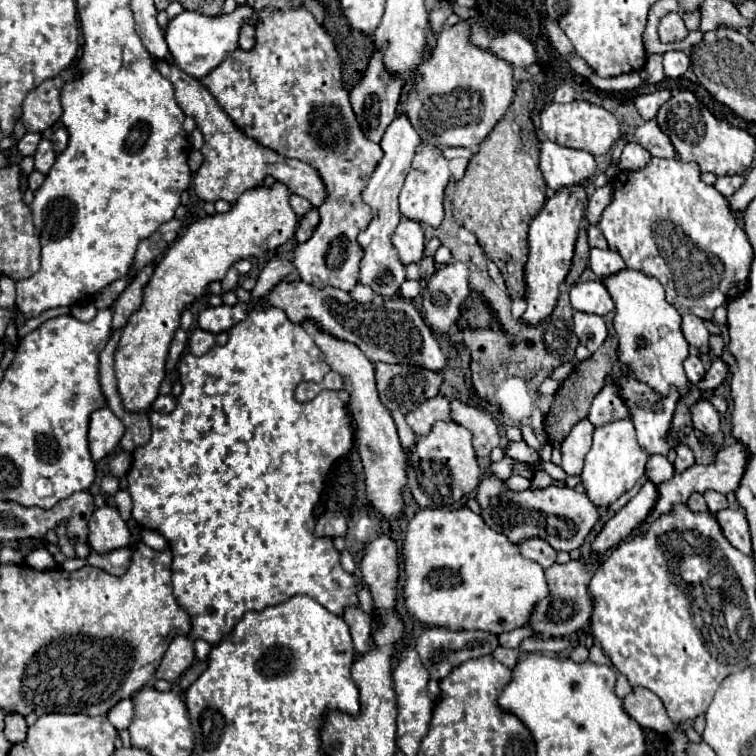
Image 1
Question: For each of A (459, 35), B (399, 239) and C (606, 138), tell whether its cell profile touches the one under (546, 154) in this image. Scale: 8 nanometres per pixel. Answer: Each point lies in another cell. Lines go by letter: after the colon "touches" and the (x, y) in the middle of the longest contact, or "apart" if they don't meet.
A: apart
B: apart
C: touches (570, 147)

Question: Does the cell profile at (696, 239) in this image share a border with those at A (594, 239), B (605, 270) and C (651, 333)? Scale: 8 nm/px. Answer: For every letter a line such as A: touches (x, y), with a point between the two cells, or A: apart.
A: touches (603, 235)
B: touches (619, 254)
C: touches (659, 283)

